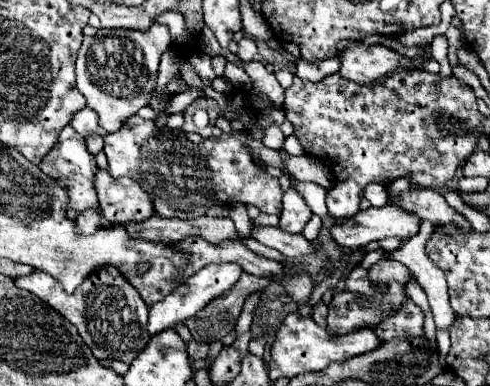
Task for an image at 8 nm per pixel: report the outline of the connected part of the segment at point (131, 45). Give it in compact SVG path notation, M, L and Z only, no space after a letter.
M155 23L149 31L101 29L95 37L85 37L77 55L77 89L87 99L87 107L99 115L99 125L113 133L125 119L149 105L157 85L157 67L163 51L171 45L167 25Z

